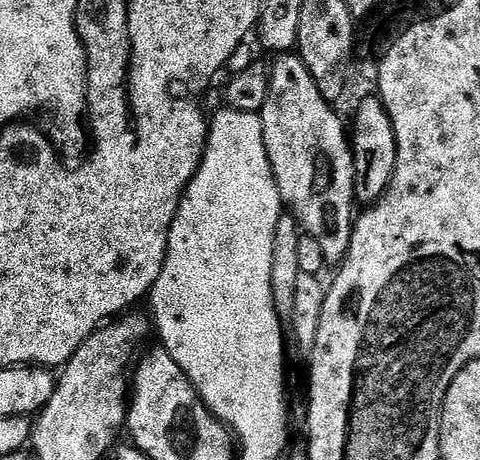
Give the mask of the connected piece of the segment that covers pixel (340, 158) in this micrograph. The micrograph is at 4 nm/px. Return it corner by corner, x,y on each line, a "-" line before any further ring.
283,53
275,64
270,64
271,84
269,97
263,110
263,132
265,133
265,149
269,153
269,165
273,169
273,177
277,181
279,195
295,216
300,228
311,235
321,245
321,253
325,253
328,264
338,265
347,255
351,244
351,229
357,218
357,200
355,198
355,153
349,138
348,128
339,120
336,108
321,97
321,89
317,89
317,81
309,77
309,69
305,69
303,60
295,53

